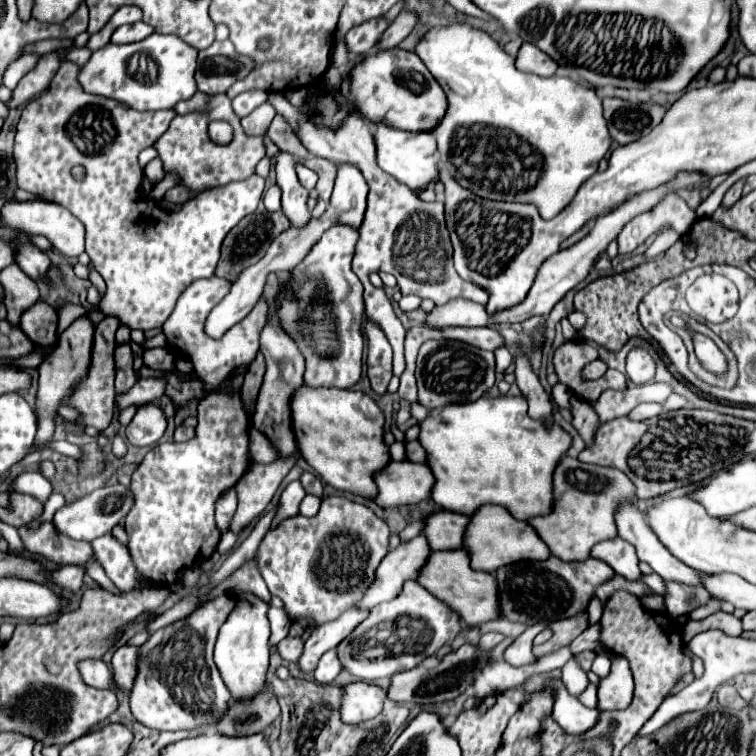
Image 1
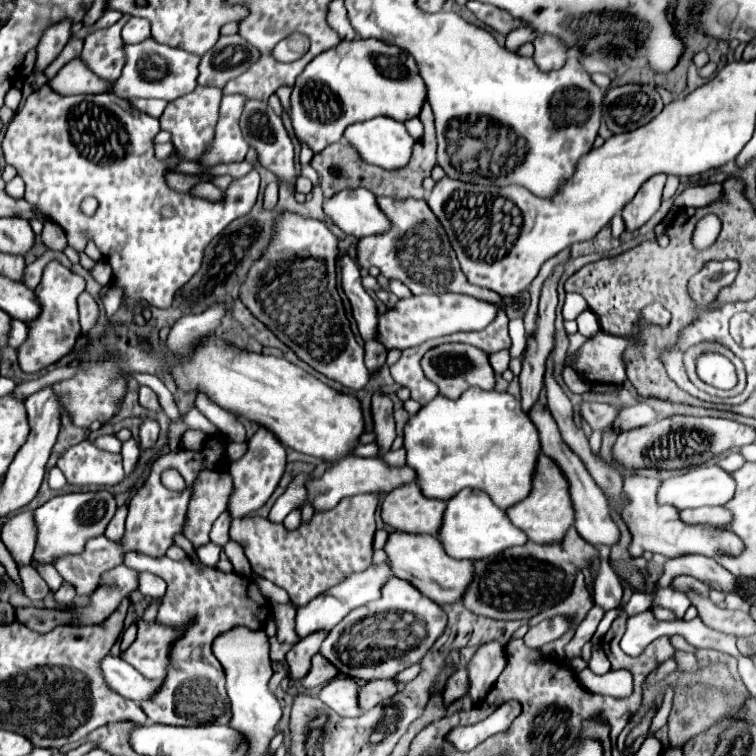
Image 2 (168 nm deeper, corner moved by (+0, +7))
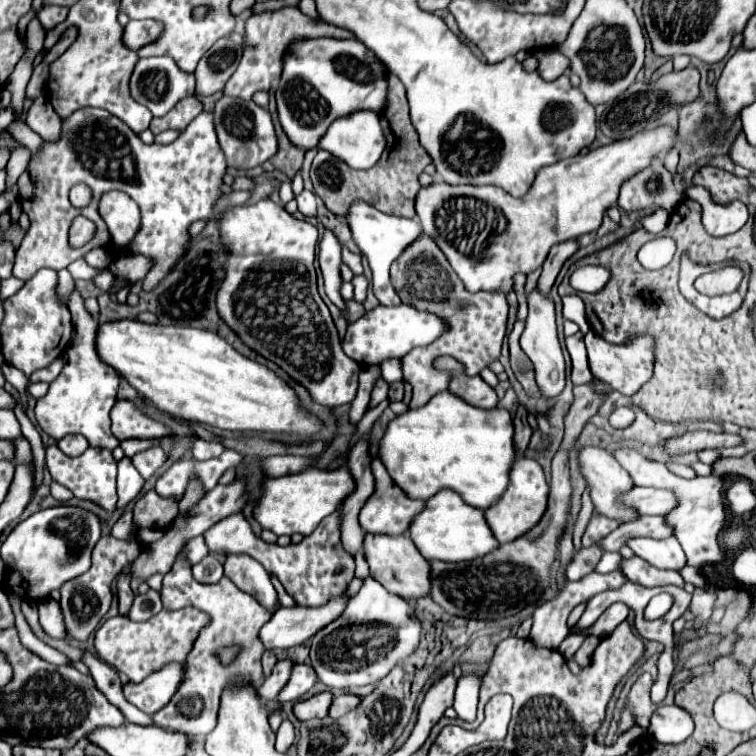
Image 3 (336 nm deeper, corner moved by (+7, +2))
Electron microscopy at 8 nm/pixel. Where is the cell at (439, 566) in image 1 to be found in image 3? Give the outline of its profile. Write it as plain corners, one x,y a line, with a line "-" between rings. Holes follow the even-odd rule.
367,533
363,539
365,561
369,563
371,577
381,583
389,593
395,593
407,601
413,597
429,595
429,561
417,553
413,541
407,535
375,535

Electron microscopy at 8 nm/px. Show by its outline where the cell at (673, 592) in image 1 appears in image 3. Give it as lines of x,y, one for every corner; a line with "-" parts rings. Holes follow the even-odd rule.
613,571
613,573
605,573
605,575
599,575
599,573
589,573
585,575
583,579
579,581
573,581
573,583
565,583
557,595
553,599
547,599
545,603
541,603
535,613
533,613
533,629
531,629
531,641
535,645
541,645
541,647
547,647
547,649
557,649
559,643
569,635
569,627
567,627
567,615
571,613
571,609
579,603
585,603
589,601
593,595
605,591
605,589
616,589
621,587
627,579
624,575
621,575
619,571

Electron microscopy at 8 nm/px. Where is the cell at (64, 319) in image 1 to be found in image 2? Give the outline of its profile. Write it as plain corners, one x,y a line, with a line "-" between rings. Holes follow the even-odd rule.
12,319
8,345
18,348
28,337
28,329
24,322

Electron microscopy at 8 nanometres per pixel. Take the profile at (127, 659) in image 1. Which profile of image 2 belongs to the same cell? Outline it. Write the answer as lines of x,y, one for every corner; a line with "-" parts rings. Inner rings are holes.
142,618
136,620
138,636
130,644
130,648
120,652
120,658
132,664
144,678
164,678
168,664
168,650
172,640
176,640
176,632
158,620
146,622

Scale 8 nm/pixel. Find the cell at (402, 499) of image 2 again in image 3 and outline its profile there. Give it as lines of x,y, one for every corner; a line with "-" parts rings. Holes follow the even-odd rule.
375,457
371,461
371,471
375,477
375,491
363,505
359,513
359,525
365,533
385,533
399,535
405,533
409,521
421,511
423,501
409,499
389,477
381,461

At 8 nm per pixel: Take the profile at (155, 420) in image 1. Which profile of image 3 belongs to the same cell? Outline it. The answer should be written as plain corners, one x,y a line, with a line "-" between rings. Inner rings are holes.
155,447
155,449
147,449
143,453
137,453
131,461
133,461
135,469
141,473
141,477
147,481
167,461
167,453
159,447

